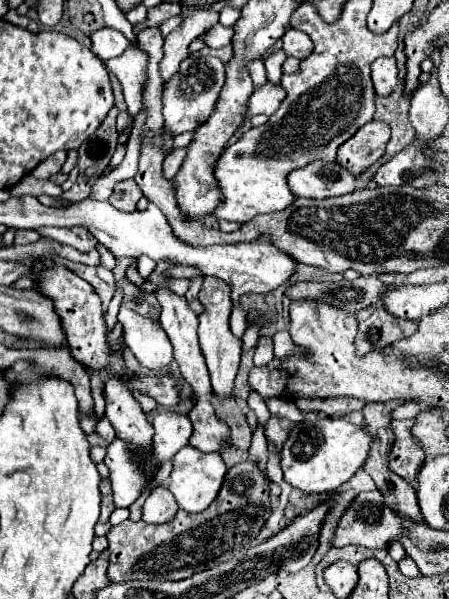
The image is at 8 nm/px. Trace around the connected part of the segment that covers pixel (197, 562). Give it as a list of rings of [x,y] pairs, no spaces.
[[[255,461],[237,463],[227,471],[221,493],[209,509],[201,513],[187,513],[179,509],[175,519],[163,525],[149,525],[145,521],[133,523],[129,519],[115,525],[107,533],[111,543],[107,577],[113,583],[131,579],[181,581],[201,569],[211,569],[213,565],[229,561],[235,553],[253,545],[269,515],[269,479],[261,473]]]

